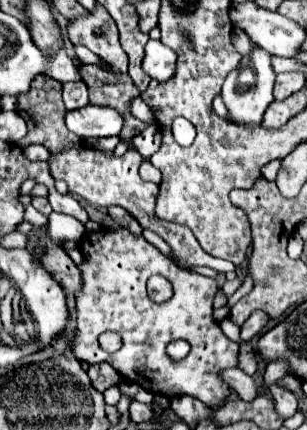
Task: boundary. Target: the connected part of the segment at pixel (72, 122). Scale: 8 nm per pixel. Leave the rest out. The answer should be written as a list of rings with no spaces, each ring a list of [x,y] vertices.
[[[86,105],[82,109],[68,111],[68,129],[80,139],[118,135],[122,123],[122,117],[108,107]]]

